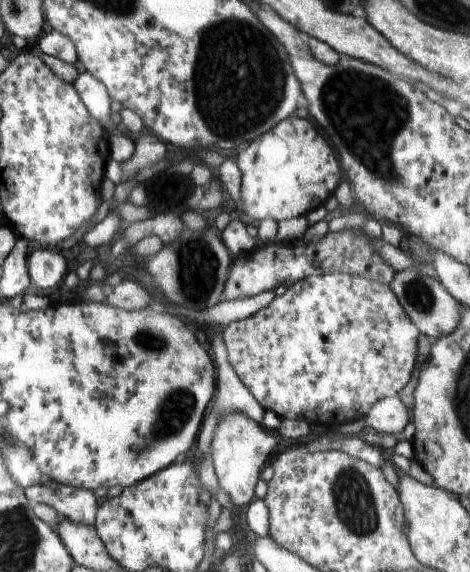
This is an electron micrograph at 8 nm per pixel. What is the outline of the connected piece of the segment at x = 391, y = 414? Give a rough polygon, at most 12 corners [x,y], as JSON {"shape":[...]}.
{"shape":[[396,395],[365,414],[367,427],[401,437],[411,413]]}

